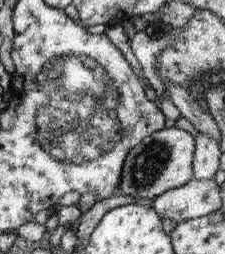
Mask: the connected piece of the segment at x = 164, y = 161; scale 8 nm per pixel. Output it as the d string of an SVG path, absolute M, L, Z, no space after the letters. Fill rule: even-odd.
M173 126L152 132L150 136L142 138L134 148L128 150L120 168L120 180L115 194L153 200L168 189L186 184L192 179L194 149L194 139L187 131Z

